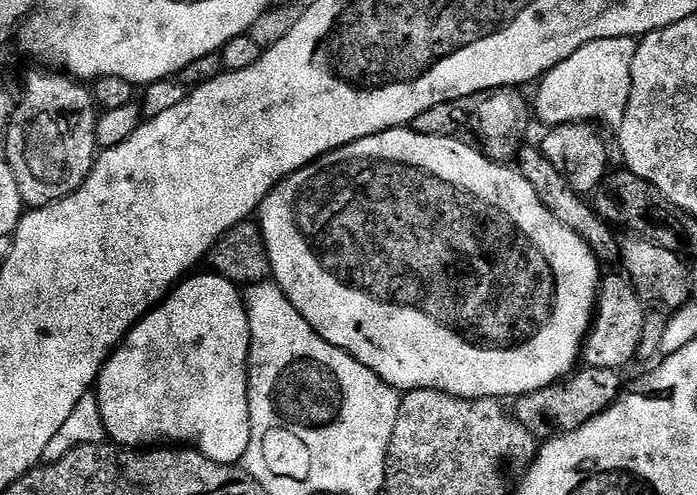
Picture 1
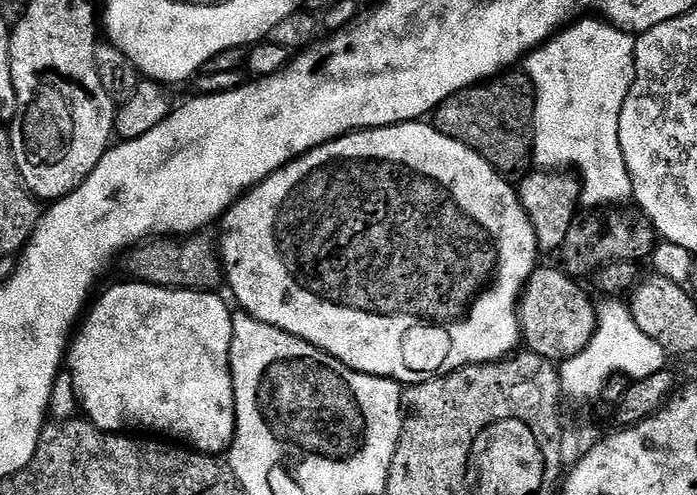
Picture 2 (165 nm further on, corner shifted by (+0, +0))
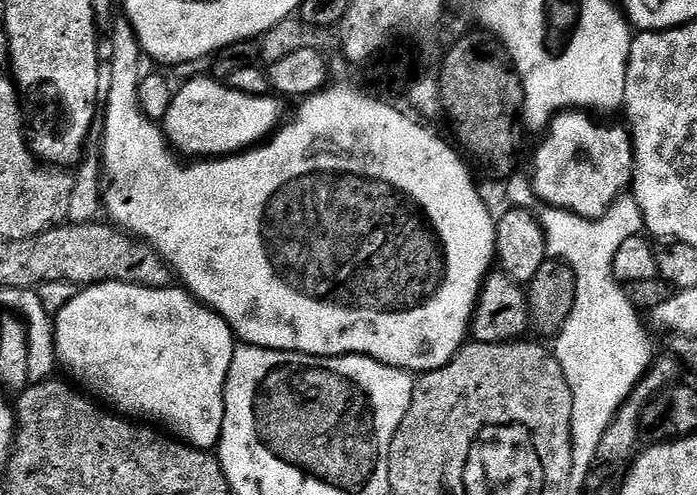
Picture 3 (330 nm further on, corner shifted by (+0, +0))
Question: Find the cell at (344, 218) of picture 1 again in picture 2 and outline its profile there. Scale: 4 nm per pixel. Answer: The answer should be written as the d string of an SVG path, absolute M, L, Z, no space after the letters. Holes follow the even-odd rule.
M428 122L391 124L385 128L366 128L339 136L328 144L310 150L304 156L279 168L255 188L248 189L219 221L218 255L227 287L232 287L243 311L292 336L321 348L355 372L381 376L401 386L421 384L465 368L467 364L490 364L503 360L521 347L518 305L524 285L538 267L538 249L534 226L520 204L517 189L470 146L446 138Z

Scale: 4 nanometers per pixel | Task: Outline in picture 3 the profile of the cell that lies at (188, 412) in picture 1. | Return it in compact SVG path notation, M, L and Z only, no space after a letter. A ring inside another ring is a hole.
M93 284L77 292L80 293L66 301L64 309L54 316L59 363L65 364L89 393L97 392L92 394L101 401L109 400L119 415L159 426L193 448L215 449L222 434L226 378L238 347L231 326L214 308L200 303L180 286L139 288L137 284Z

